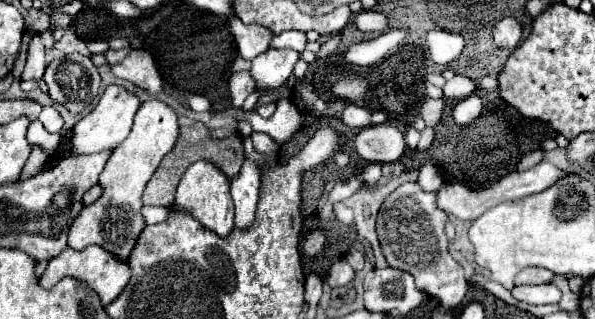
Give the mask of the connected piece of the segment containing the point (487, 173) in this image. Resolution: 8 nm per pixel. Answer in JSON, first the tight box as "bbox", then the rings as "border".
{"bbox":[399,90,555,188],"border":[[[477,90],[475,94],[483,100],[481,116],[475,122],[459,128],[441,126],[439,122],[435,126],[435,142],[429,150],[405,148],[405,154],[399,160],[405,172],[417,170],[431,160],[435,166],[439,166],[445,182],[461,182],[469,188],[485,188],[505,174],[513,172],[517,168],[517,162],[527,152],[539,148],[541,138],[555,138],[555,132],[549,126],[537,120],[527,120],[515,108],[505,104],[497,92]]]}

